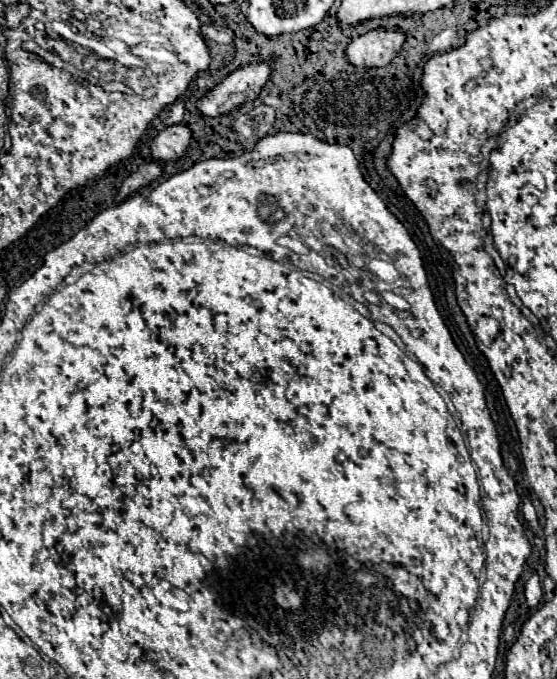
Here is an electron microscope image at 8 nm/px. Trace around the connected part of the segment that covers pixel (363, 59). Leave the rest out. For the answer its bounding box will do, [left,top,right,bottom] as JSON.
[347,29,405,67]

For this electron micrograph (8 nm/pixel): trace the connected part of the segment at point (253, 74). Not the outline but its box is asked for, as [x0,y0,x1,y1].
[197,61,271,117]

